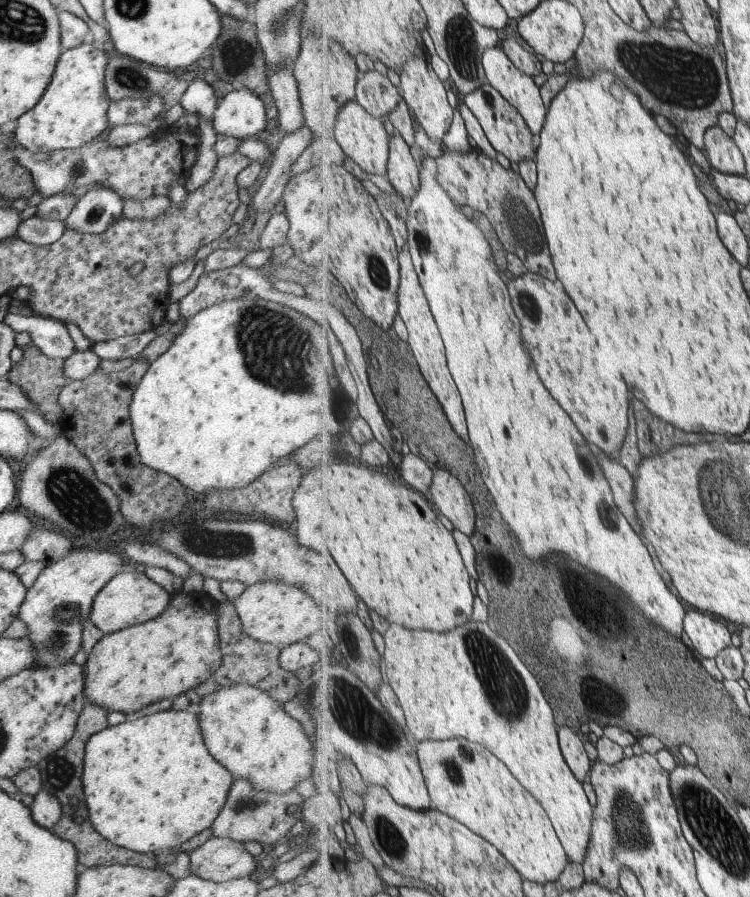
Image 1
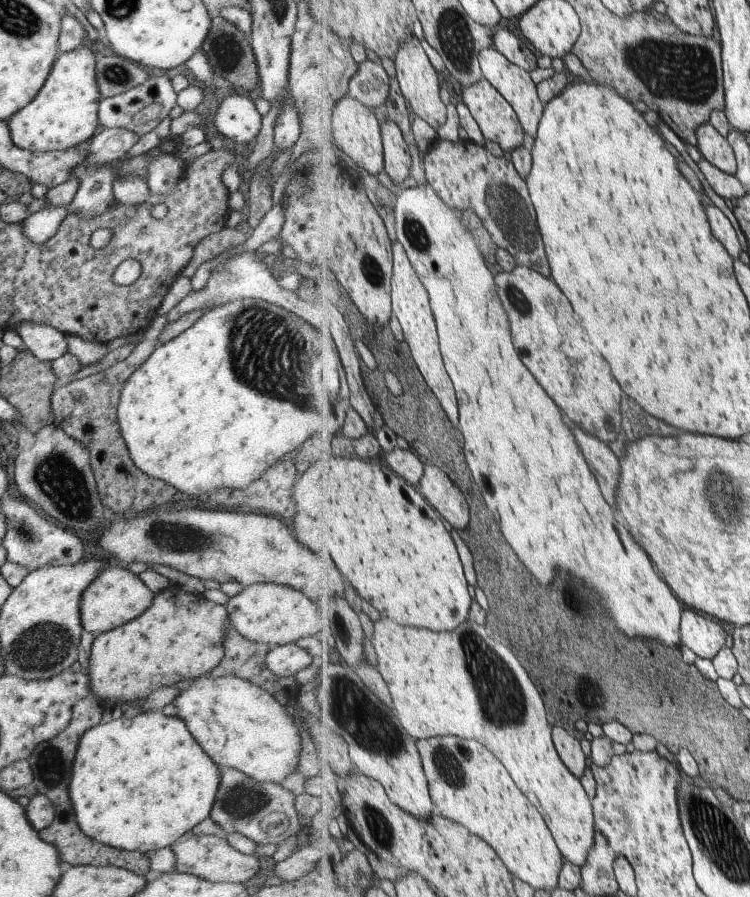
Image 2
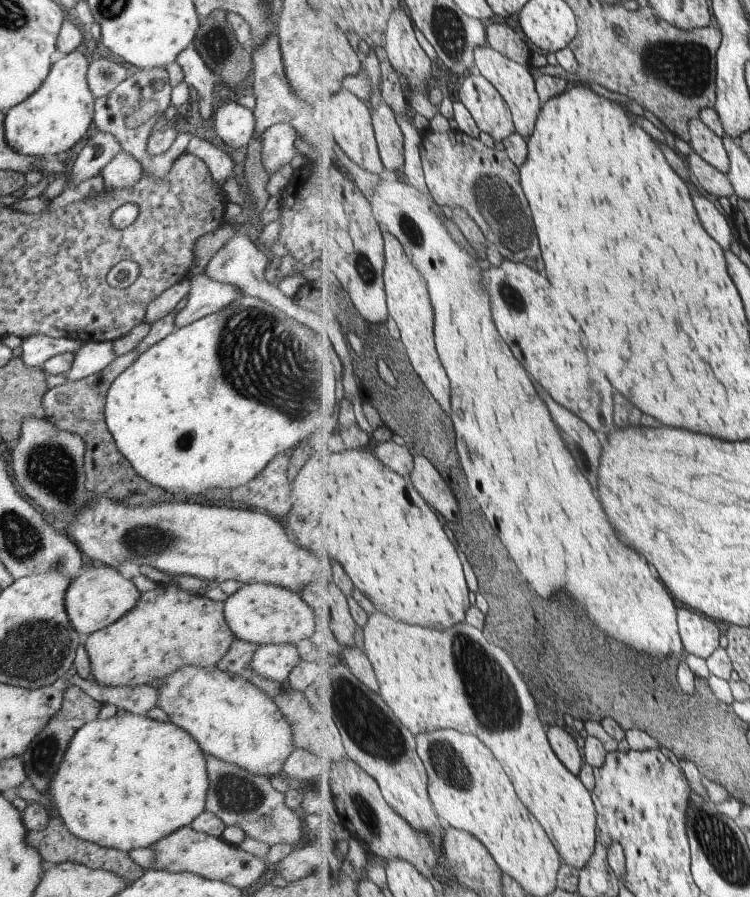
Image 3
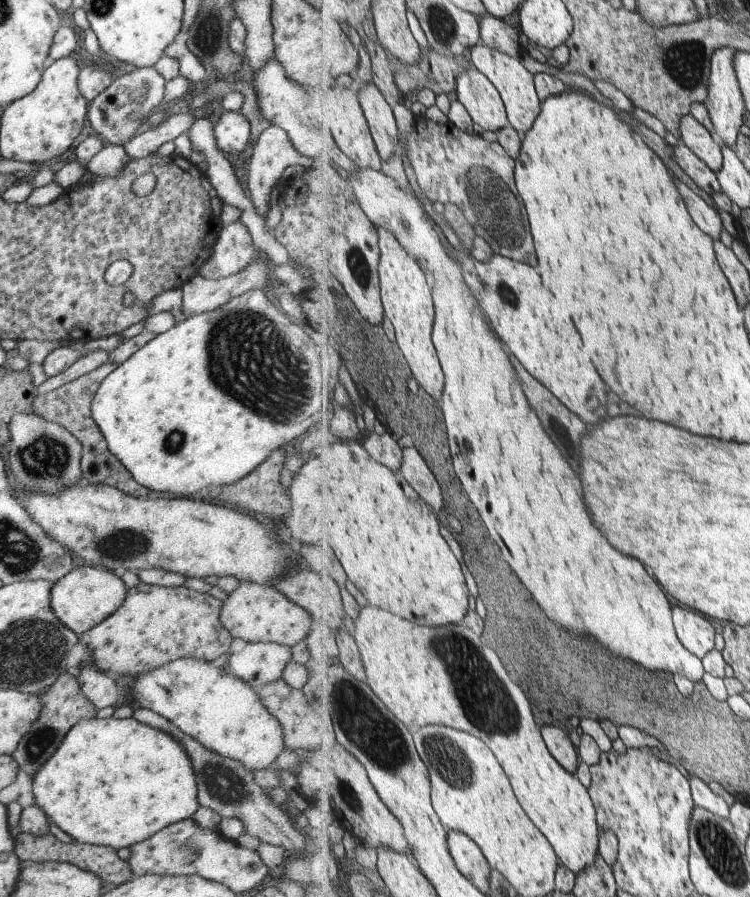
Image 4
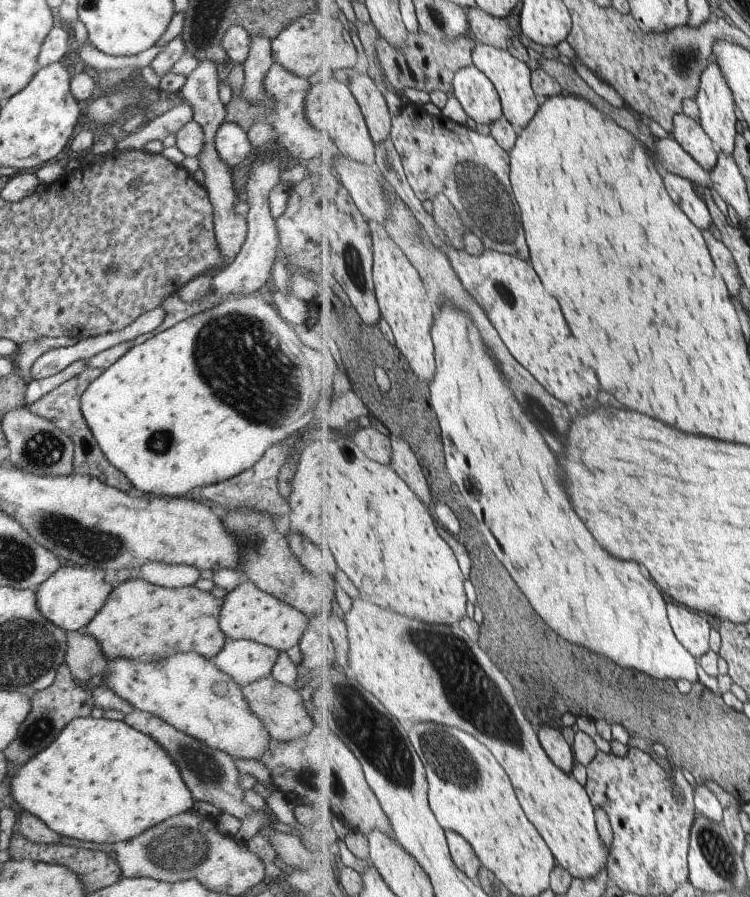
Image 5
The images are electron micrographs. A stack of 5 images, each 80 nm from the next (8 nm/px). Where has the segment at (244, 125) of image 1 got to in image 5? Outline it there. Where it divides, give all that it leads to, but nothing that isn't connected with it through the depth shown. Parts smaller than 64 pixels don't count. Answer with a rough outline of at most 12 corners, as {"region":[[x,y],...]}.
{"region":[[222,121],[212,141],[229,169],[254,149],[235,122]]}

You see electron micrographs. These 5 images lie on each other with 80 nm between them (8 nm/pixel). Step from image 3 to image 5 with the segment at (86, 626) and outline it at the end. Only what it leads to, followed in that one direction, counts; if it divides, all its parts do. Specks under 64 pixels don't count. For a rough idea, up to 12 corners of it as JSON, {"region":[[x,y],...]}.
{"region":[[67,564],[33,589],[39,612],[77,633],[114,586]]}

